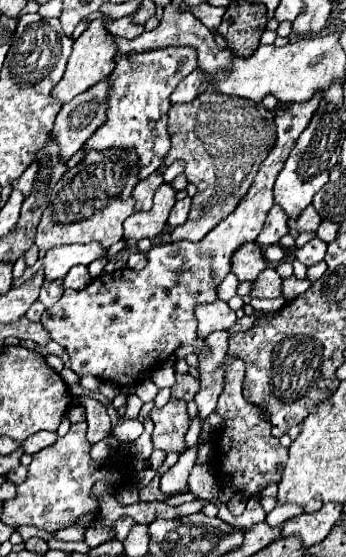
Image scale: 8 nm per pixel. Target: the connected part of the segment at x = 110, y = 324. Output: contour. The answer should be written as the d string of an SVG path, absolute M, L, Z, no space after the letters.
M315 96L305 104L291 104L287 112L275 114L275 148L259 166L249 192L235 212L223 218L203 240L179 240L153 246L147 252L147 266L143 270L123 268L111 274L101 274L83 290L65 290L63 296L45 310L41 322L51 332L51 338L69 352L73 372L79 376L93 374L101 382L127 390L149 380L177 348L185 344L199 350L207 348L207 340L197 336L195 306L215 302L219 298L217 288L231 272L233 252L241 244L257 240L273 206L273 184L277 172L293 150L299 134L307 128L319 100L321 96Z

